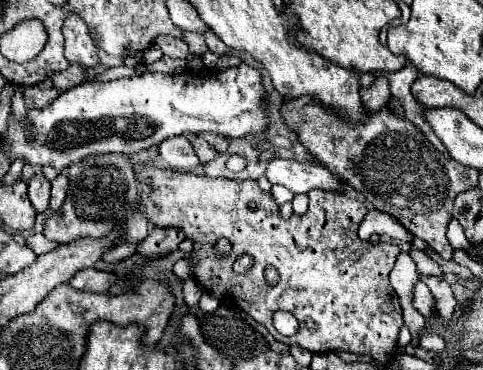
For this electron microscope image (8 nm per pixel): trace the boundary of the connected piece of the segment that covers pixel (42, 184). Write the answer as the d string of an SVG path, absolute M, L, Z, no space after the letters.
M43 173L31 177L29 199L31 199L33 207L37 209L37 213L45 213L49 209L49 189L51 189L51 183L45 179Z

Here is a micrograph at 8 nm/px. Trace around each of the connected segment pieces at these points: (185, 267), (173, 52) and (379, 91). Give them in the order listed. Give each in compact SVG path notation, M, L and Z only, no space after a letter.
M179 259L175 265L173 265L173 271L179 275L179 277L183 277L183 279L187 279L187 277L193 277L193 263L191 261L187 261L187 259Z
M169 35L159 37L159 39L157 39L157 45L159 45L159 47L161 47L161 51L163 51L165 55L169 55L169 57L185 59L185 57L187 57L187 53L189 53L187 43L185 43L183 39L177 39L177 37L169 37Z
M383 75L377 77L377 81L367 87L367 89L361 89L361 97L363 97L363 105L367 109L373 109L373 111L379 111L381 107L387 105L391 93L389 93L389 83Z

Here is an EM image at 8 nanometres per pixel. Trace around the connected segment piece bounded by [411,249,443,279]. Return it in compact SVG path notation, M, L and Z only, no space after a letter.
M415 249L415 251L411 251L411 257L415 259L419 273L425 273L425 275L435 275L435 277L439 277L439 279L443 277L441 265L439 265L433 257L429 257L427 253L423 253L423 251Z

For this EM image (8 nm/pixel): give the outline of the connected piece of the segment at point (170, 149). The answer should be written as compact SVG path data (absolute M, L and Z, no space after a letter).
M185 135L165 139L159 145L159 153L161 153L165 167L169 167L173 171L181 171L181 169L191 171L199 165L199 157L193 153L193 145L189 143L189 139Z

